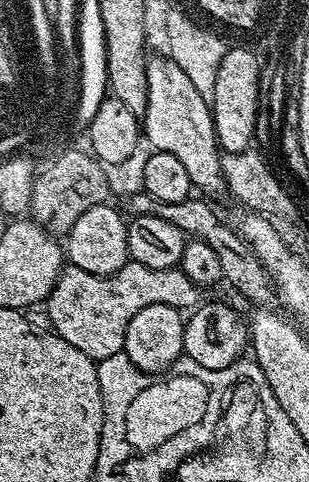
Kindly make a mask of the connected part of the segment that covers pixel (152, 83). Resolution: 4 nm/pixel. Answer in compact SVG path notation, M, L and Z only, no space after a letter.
M151 56L147 59L147 107L141 115L142 137L145 139L146 145L147 142L151 145L152 151L164 150L169 152L169 156L177 156L177 160L181 160L181 164L189 172L192 187L200 195L211 196L207 194L224 193L223 160L219 142L215 139L211 107L201 98L201 92L197 92L193 80L189 80L189 76L185 76L185 72L181 72L181 68L177 68L175 61L169 56L162 57Z

